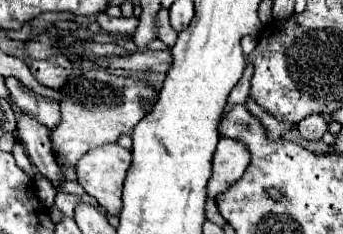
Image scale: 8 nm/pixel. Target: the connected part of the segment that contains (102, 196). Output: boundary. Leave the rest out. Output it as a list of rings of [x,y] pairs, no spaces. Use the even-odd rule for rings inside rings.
[[[109,143],[109,145],[99,145],[91,151],[87,151],[75,165],[75,173],[77,173],[77,183],[91,195],[97,199],[97,203],[107,209],[107,213],[111,215],[119,215],[121,211],[121,187],[123,187],[123,179],[127,175],[127,169],[131,165],[131,153],[127,149],[123,149],[119,143]]]

